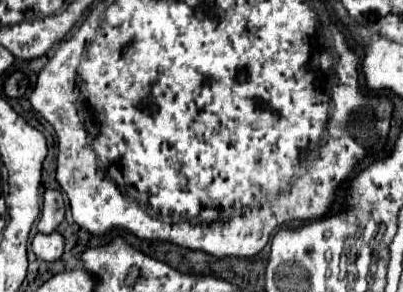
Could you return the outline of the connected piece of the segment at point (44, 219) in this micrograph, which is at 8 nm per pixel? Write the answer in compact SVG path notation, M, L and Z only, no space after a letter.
M47 188L43 194L43 208L41 208L41 218L37 222L39 232L49 234L49 230L55 230L59 222L65 218L65 210L57 202L59 192L53 188Z

